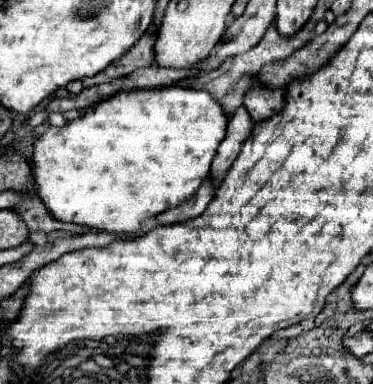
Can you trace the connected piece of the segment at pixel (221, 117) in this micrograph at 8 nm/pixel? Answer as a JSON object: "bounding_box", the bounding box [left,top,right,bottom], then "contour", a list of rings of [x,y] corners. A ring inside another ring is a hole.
{"bounding_box":[33,85,229,233],"contour":[[[173,85],[115,93],[67,125],[49,127],[35,141],[33,163],[39,197],[55,219],[97,227],[107,233],[135,233],[145,219],[179,207],[197,193],[209,177],[227,125],[229,115],[207,91]]]}

